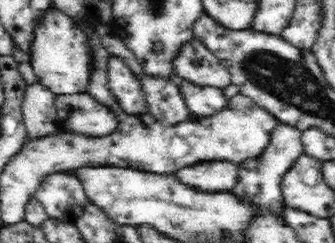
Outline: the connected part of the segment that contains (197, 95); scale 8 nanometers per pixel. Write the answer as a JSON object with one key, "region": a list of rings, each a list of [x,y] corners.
{"region":[[[172,77],[183,90],[186,104],[193,117],[207,117],[220,110],[229,98],[224,94],[223,88],[215,86],[198,86],[191,82]]]}

